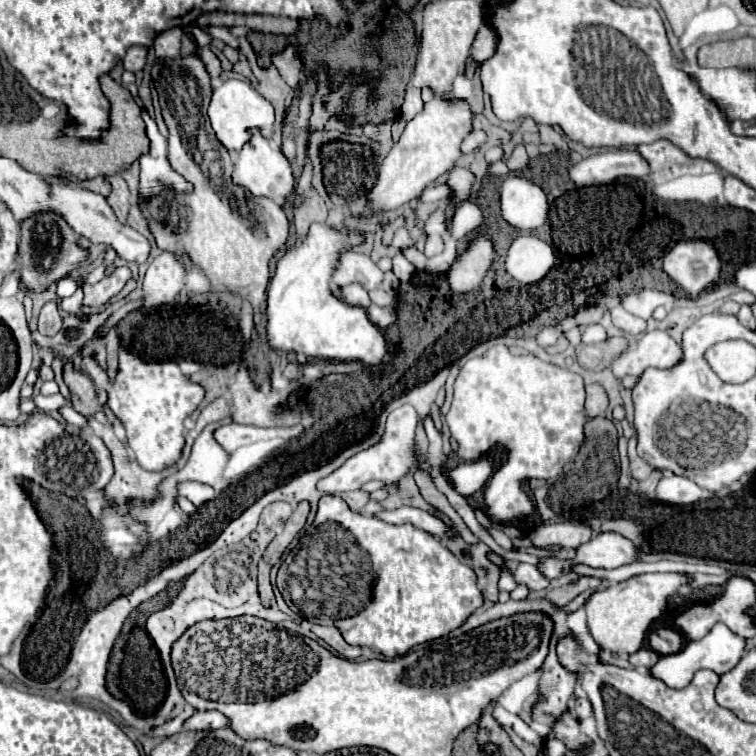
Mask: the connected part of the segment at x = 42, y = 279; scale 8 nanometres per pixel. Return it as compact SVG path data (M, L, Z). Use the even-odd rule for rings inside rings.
M42 211L42 215L34 215L34 219L24 219L20 223L20 243L14 271L20 279L20 287L26 293L42 293L50 285L72 277L72 273L90 259L90 251L78 243L78 237L80 235L58 213Z

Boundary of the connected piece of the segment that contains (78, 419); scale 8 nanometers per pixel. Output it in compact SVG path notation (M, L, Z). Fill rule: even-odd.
M64 405L64 409L60 409L60 411L62 411L62 413L64 413L64 417L68 419L68 423L72 423L72 425L78 425L78 427L86 427L88 419L86 419L86 417L82 417L80 413L72 411L72 407L70 407L70 405Z

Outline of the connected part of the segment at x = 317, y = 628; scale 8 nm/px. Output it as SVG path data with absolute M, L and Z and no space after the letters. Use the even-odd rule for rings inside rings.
M312 625L312 633L316 633L322 641L326 641L334 651L338 651L342 657L346 659L356 659L358 655L362 655L362 649L360 647L352 647L348 645L340 631L336 627L324 627L324 625Z

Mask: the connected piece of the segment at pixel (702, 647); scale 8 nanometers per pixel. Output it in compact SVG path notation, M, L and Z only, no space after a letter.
M716 623L706 637L702 637L700 641L686 643L686 647L678 651L678 655L662 655L660 661L654 667L650 667L650 675L654 675L656 679L662 679L668 687L684 689L698 669L712 669L714 673L720 675L730 671L740 661L742 655L744 655L744 639L734 635L724 623Z

